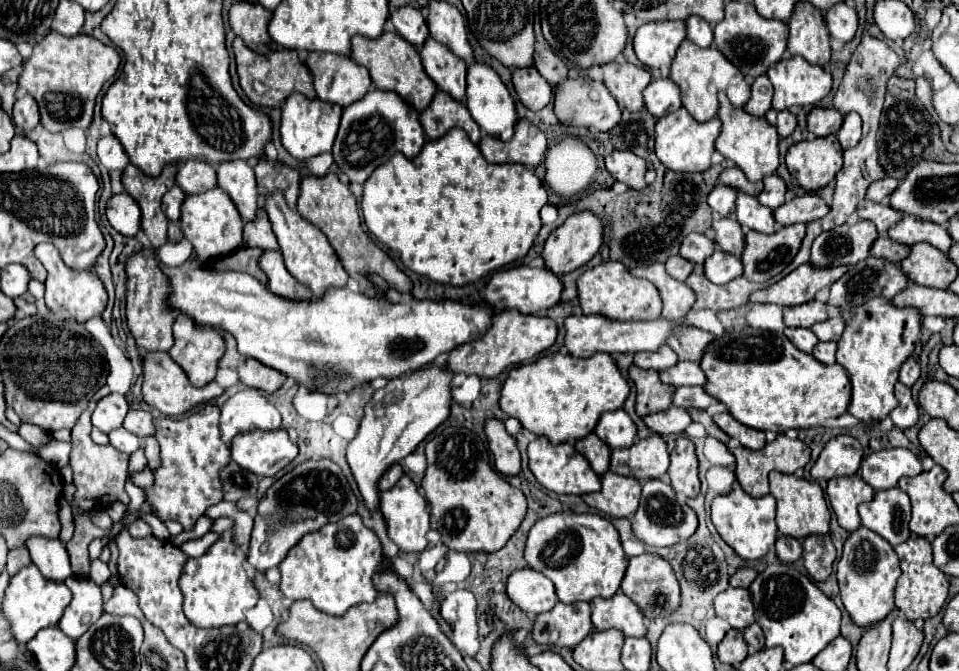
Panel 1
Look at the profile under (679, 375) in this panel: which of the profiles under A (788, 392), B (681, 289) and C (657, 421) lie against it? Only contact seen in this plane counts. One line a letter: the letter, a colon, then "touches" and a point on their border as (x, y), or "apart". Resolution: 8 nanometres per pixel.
A: touches (703, 373)
B: apart
C: apart

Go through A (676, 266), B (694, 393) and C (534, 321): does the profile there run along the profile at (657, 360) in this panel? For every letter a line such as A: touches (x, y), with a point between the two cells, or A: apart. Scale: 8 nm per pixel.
A: apart
B: apart
C: apart

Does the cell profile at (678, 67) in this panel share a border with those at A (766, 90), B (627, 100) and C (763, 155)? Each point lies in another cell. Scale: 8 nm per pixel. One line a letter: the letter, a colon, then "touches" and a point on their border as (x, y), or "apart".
A: touches (750, 94)
B: apart
C: touches (728, 100)

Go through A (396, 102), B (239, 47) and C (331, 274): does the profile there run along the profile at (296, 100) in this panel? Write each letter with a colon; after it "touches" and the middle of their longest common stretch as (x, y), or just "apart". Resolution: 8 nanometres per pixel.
A: touches (337, 130)
B: touches (299, 93)
C: apart

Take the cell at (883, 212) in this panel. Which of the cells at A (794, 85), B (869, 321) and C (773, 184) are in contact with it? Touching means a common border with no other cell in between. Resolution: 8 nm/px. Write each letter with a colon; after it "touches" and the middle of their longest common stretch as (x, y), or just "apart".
A: apart
B: apart
C: apart

